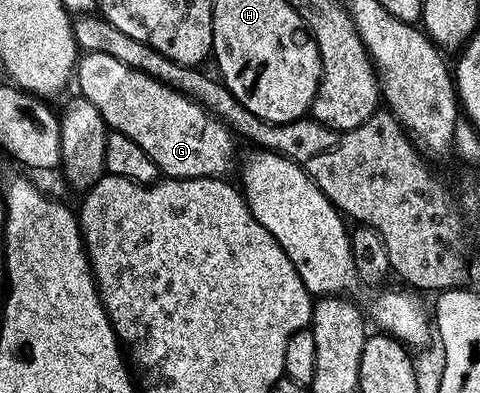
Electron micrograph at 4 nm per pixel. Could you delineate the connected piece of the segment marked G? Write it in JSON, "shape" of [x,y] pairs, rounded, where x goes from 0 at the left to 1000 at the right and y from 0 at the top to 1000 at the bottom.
{"shape":[[[213,132],[175,137],[160,155],[154,209],[167,216],[165,247],[188,254],[188,265],[213,285],[213,305],[225,328],[254,336],[254,346],[271,346],[271,356],[279,356],[279,366],[288,366],[288,377],[296,377],[296,387],[321,407],[340,450],[454,453],[473,445],[473,433],[483,422],[483,399],[492,392],[494,354],[469,310],[458,308],[448,290],[433,288],[402,249],[279,173],[263,173],[254,153],[238,153],[238,142],[221,142]]]}

